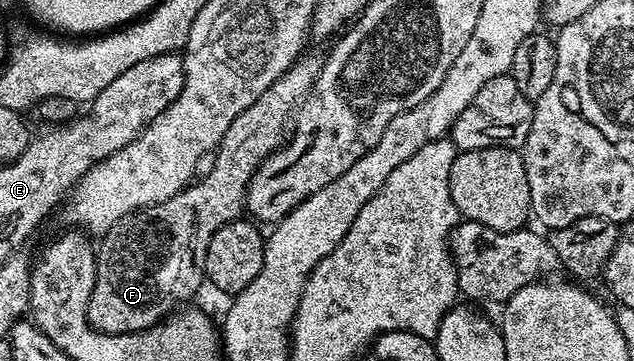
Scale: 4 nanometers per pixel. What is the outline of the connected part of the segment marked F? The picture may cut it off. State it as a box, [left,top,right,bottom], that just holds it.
[88,55,321,333]

